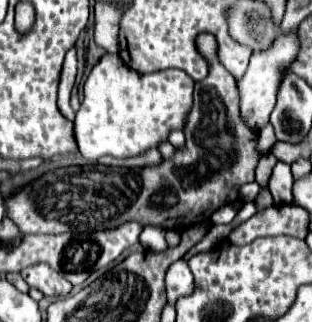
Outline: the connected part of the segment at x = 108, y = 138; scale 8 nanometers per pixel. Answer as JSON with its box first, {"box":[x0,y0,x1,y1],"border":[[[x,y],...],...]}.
{"box":[74,54,194,164],"border":[[[104,54],[86,78],[84,100],[74,120],[80,154],[86,160],[90,160],[90,164],[96,164],[96,160],[102,156],[132,158],[148,152],[148,148],[158,148],[162,142],[168,142],[172,130],[184,130],[184,118],[192,110],[192,92],[194,92],[194,80],[186,72],[180,72],[178,68],[140,74],[124,66],[118,54]]]}

